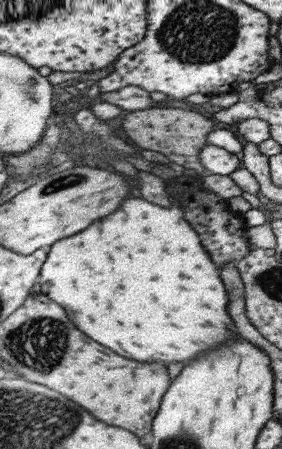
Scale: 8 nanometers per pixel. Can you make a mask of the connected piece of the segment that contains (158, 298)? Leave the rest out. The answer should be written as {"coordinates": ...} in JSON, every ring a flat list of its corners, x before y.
{"coordinates":[[128,198,116,214,102,218,88,230,56,242,50,248,38,280,41,292,60,302,72,314,72,322,90,338,140,362,184,362,218,348,236,336,228,314,228,292,198,232,184,220,180,208,162,208,142,198]]}

